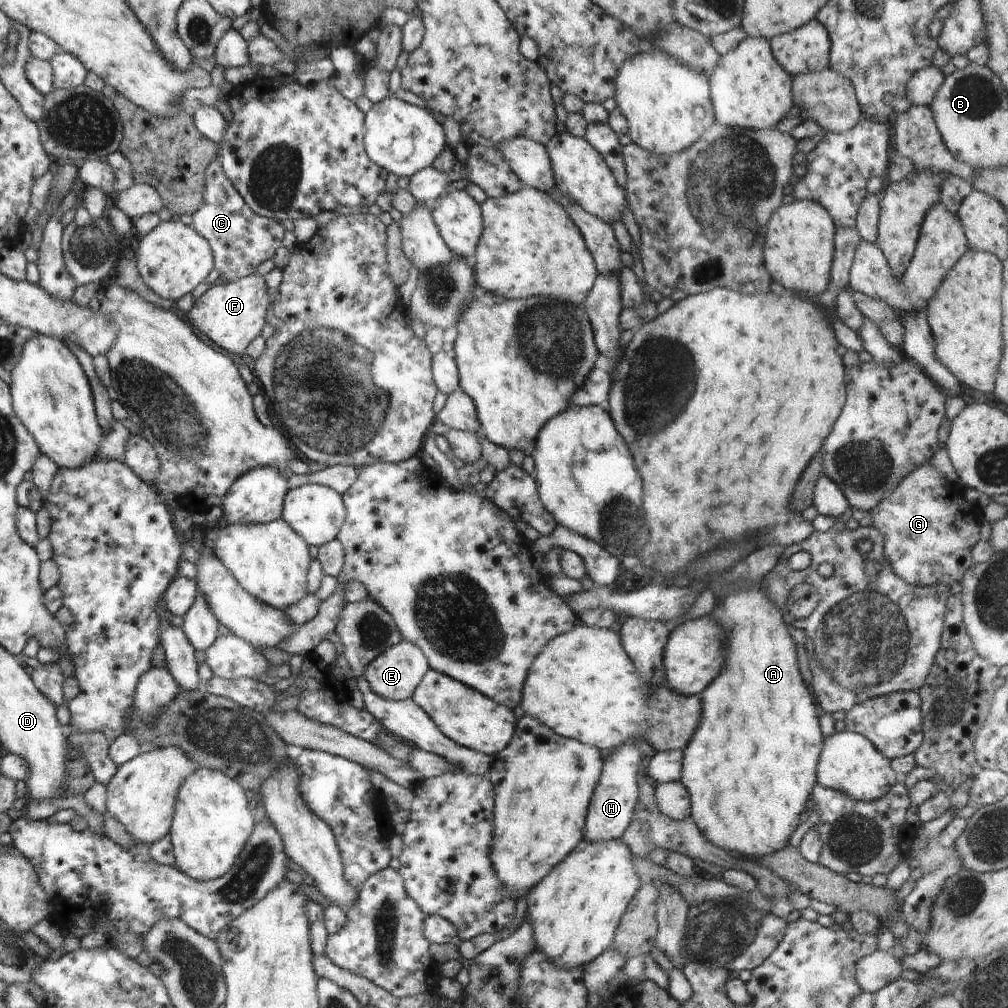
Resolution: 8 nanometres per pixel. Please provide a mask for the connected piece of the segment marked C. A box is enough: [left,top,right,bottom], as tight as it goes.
[192,156,285,281]

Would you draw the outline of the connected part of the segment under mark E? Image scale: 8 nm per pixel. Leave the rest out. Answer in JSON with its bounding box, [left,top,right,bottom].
[362,640,428,701]

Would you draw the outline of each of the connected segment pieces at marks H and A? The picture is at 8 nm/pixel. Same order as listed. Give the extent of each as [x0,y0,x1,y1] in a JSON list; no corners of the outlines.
[[583,739,641,841],[681,582,824,860]]

